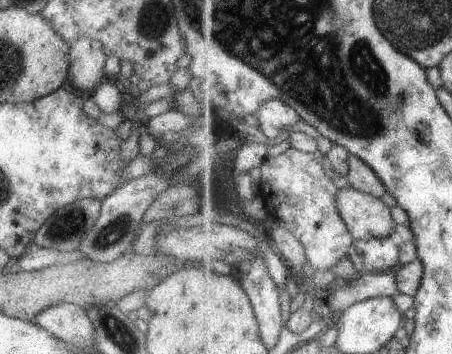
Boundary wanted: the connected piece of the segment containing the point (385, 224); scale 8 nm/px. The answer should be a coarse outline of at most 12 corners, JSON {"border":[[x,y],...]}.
{"border":[[351,186],[338,208],[355,240],[390,238],[396,218],[381,198]]}

